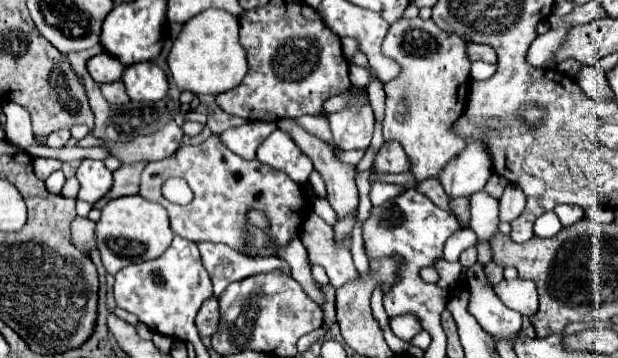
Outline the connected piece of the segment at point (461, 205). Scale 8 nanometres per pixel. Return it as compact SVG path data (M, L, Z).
M450 198L450 210L454 214L458 214L458 218L462 222L470 220L470 204L468 202L470 202L470 198Z

